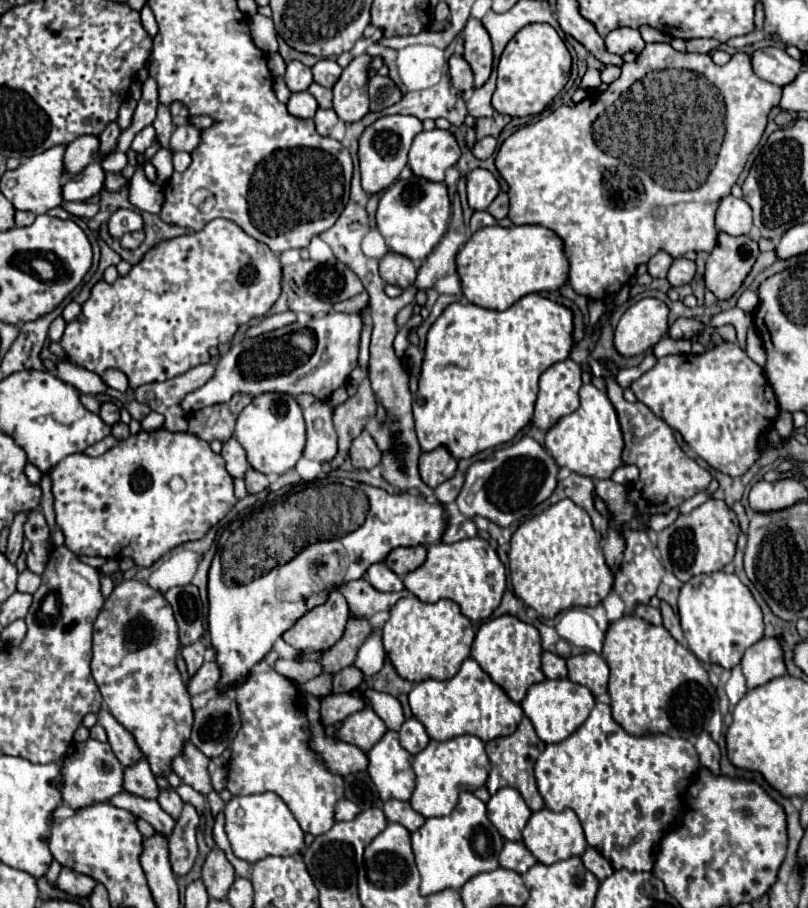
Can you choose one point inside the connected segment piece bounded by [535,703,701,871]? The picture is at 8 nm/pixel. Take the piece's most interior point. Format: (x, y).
(627, 791)

